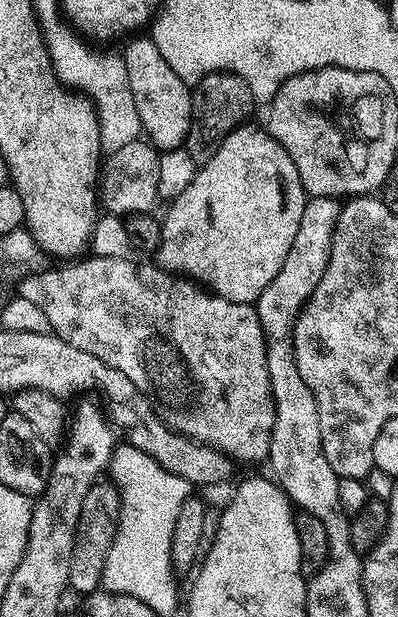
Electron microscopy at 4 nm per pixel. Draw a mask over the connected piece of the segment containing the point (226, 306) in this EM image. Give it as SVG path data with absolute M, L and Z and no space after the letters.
M95 254L89 255L89 257L89 260L80 258L75 262L65 263L68 264L65 268L52 266L47 272L34 272L30 276L23 277L19 281L19 296L30 298L30 302L42 306L42 314L46 314L46 322L50 322L55 335L69 340L71 344L78 346L78 350L86 350L86 354L94 354L98 358L102 358L102 362L122 370L122 374L126 374L126 378L130 378L130 382L134 382L134 386L138 386L140 393L152 401L160 419L175 432L181 432L183 436L189 436L191 440L196 440L200 444L209 444L211 448L217 448L218 451L236 462L245 460L246 463L252 464L255 460L267 461L272 427L276 417L276 402L272 396L272 379L268 373L264 330L260 325L260 318L255 307L252 304L234 302L227 296L218 296L199 283L193 282L183 275L166 272L163 267L152 262L135 264L132 258L110 258Z

